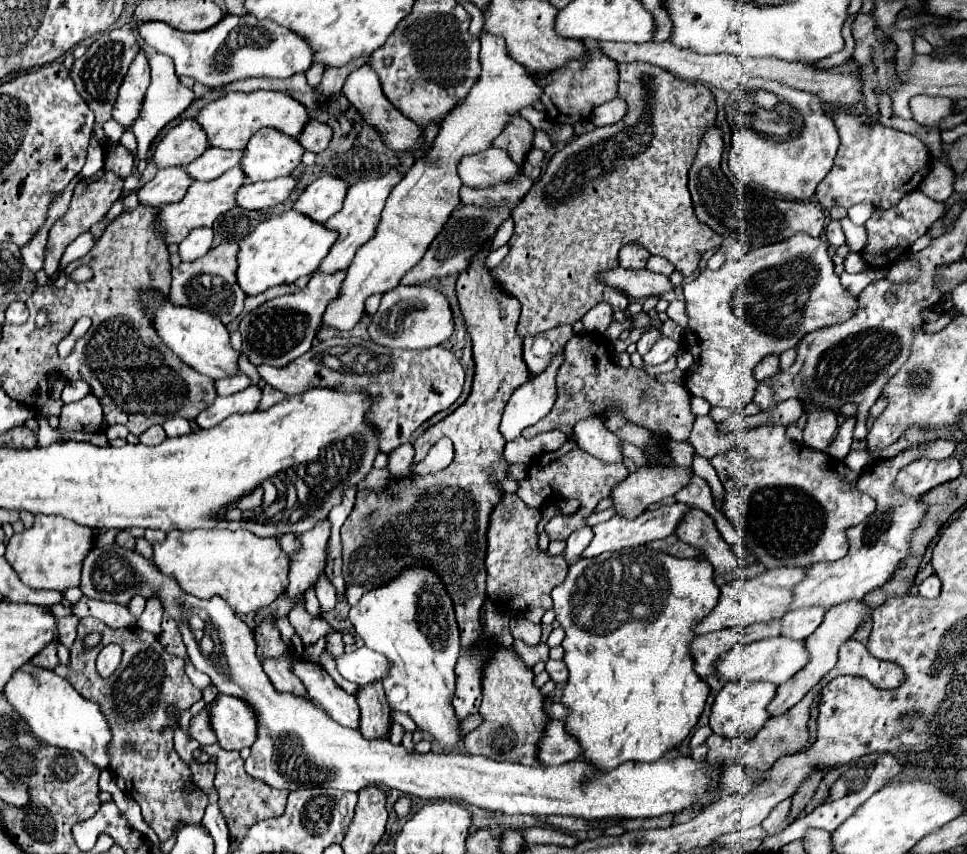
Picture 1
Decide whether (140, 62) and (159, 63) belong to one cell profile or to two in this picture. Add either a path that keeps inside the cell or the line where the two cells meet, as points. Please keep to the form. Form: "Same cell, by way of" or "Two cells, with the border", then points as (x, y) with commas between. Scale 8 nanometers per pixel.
Two cells, with the border (132, 130), (132, 125), (135, 125), (137, 118), (140, 116), (140, 109), (143, 107), (144, 97), (150, 84), (148, 58)

